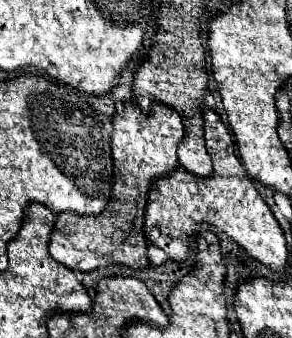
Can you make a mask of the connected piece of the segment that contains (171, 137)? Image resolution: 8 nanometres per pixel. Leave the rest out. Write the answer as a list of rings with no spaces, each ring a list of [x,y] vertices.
[[[154,101],[148,113],[142,113],[138,105],[124,103],[124,111],[112,117],[114,131],[112,139],[112,161],[114,161],[114,181],[108,205],[100,215],[76,215],[58,213],[54,231],[48,241],[50,255],[71,270],[89,272],[104,265],[126,265],[130,269],[144,269],[148,265],[146,257],[146,235],[144,235],[144,207],[148,201],[148,189],[152,179],[172,173],[178,165],[176,149],[182,139],[182,119],[180,115]]]

